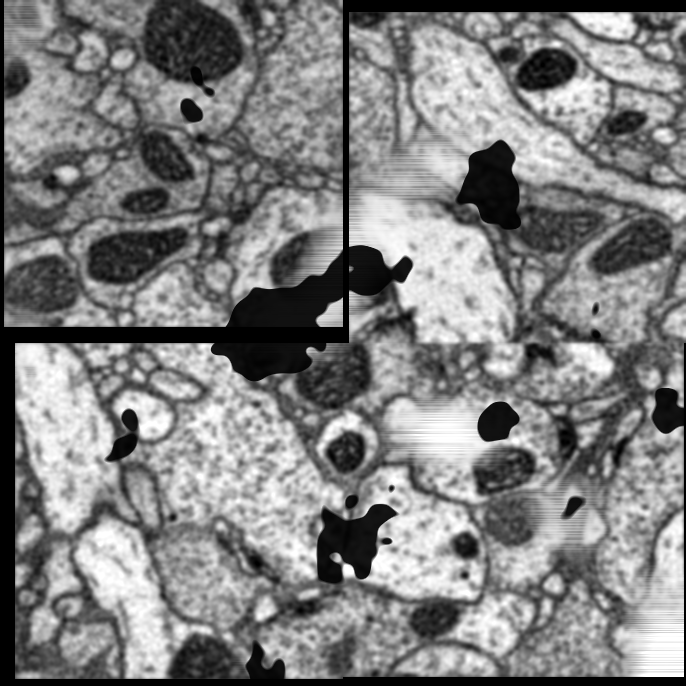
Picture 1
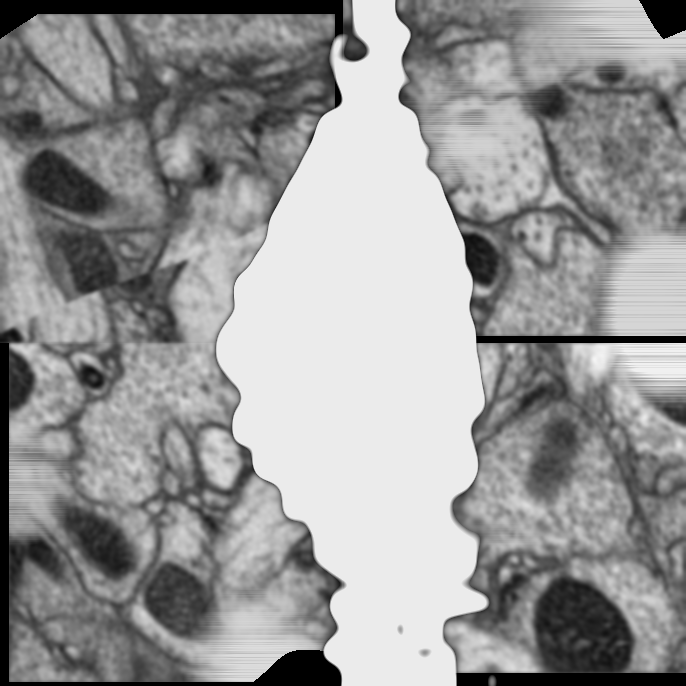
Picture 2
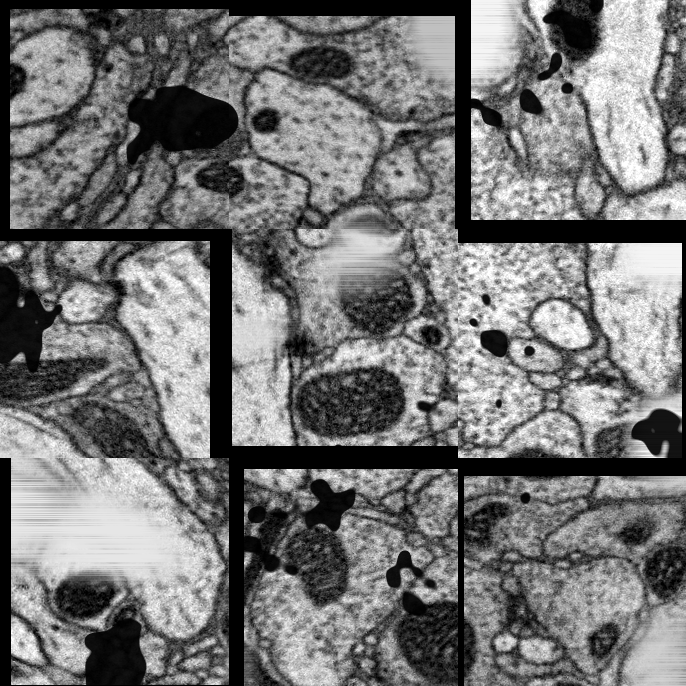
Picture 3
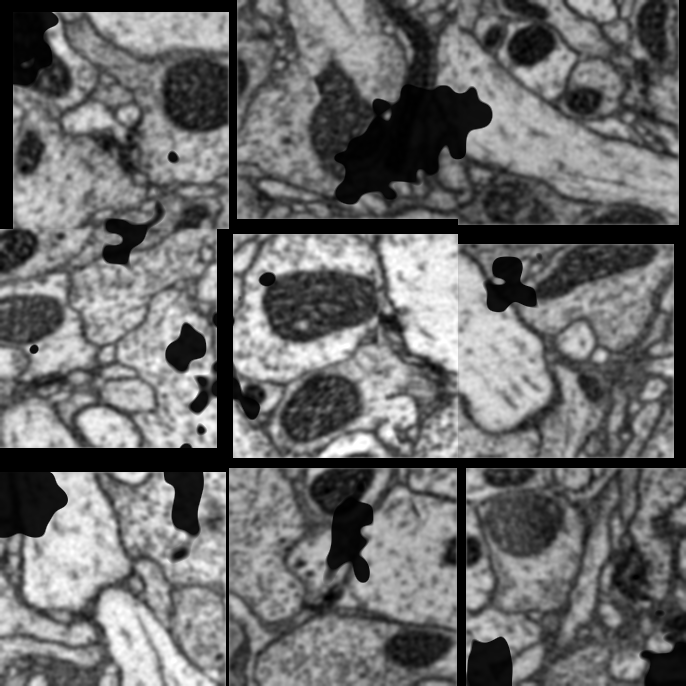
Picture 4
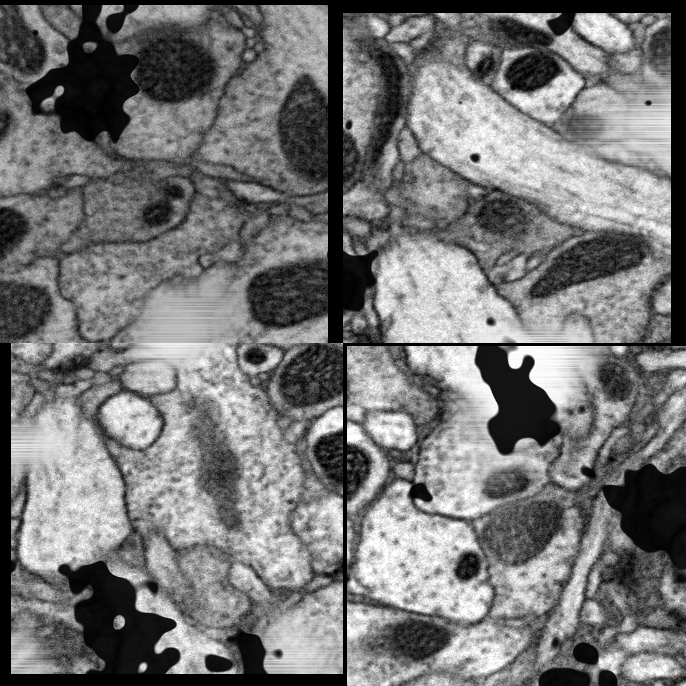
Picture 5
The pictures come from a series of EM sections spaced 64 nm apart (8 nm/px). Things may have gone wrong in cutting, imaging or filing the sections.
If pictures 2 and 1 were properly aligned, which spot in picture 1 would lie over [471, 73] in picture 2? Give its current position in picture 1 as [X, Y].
[498, 611]

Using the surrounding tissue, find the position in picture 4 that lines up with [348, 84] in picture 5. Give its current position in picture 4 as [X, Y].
[380, 57]

